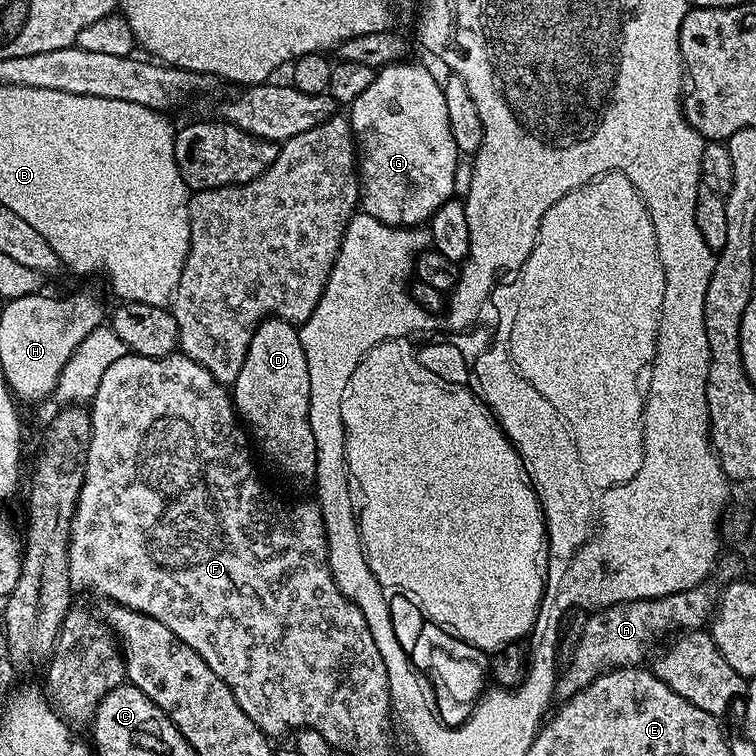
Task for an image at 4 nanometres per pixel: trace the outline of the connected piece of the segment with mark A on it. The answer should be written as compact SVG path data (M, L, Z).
M708 586L664 596L660 600L635 600L593 611L586 622L582 640L571 649L573 660L559 673L555 695L560 698L573 696L604 672L639 665L656 640L662 639L667 632L676 634L681 630L703 629L713 612L714 592L712 596Z

